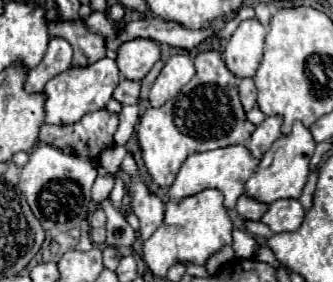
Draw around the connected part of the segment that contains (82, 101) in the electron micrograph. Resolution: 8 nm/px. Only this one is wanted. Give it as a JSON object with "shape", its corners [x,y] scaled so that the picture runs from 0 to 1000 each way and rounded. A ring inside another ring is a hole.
{"shape":[[[309,206],[261,241],[213,241],[165,277],[153,277],[135,312],[135,433],[141,440],[225,440],[237,433],[255,404],[303,390],[321,376],[333,355],[339,319],[351,312],[363,270],[345,213]]]}

